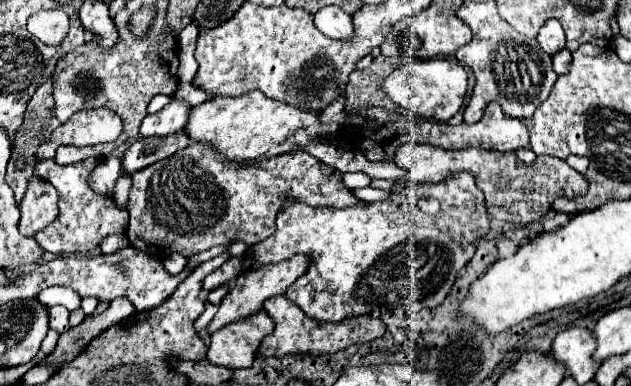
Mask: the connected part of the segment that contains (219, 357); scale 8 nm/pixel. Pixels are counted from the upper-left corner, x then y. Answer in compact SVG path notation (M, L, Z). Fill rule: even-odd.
M257 311L241 321L233 321L211 335L207 359L213 365L229 369L251 367L261 339L273 329L275 323L265 311Z

